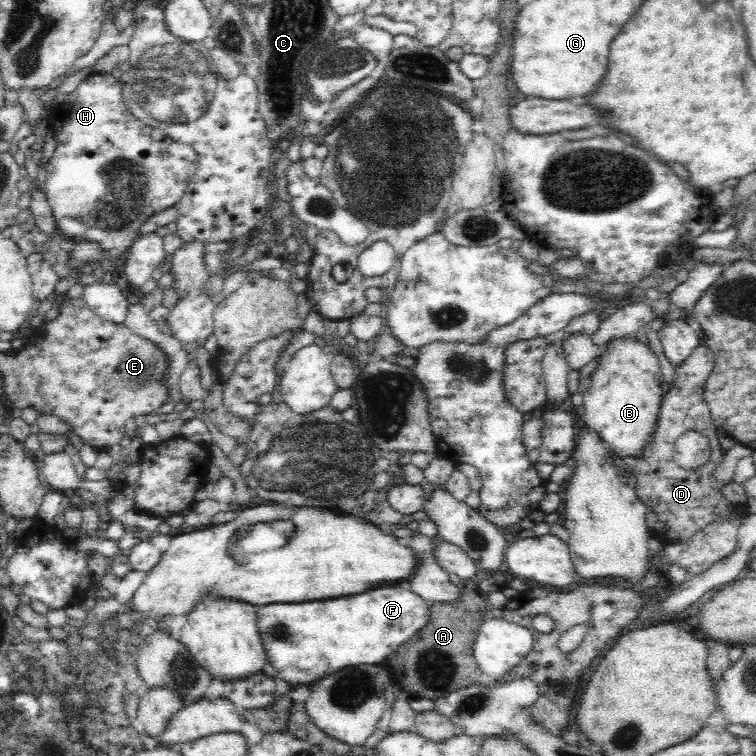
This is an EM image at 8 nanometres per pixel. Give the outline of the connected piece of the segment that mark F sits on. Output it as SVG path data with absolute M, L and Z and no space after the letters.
M396 584L334 600L314 600L306 604L268 604L264 608L258 607L256 615L267 662L274 666L278 676L286 682L300 686L322 680L346 666L382 665L382 660L392 660L392 654L426 624L430 610L422 597L414 594L404 584Z

